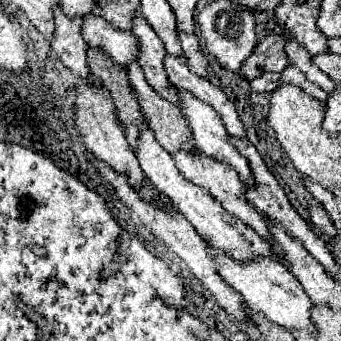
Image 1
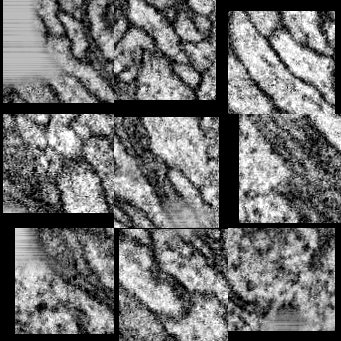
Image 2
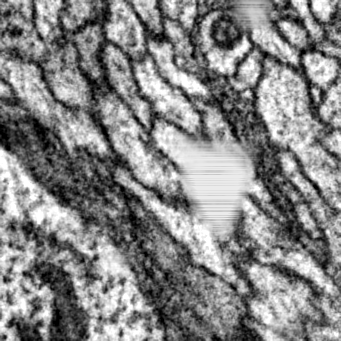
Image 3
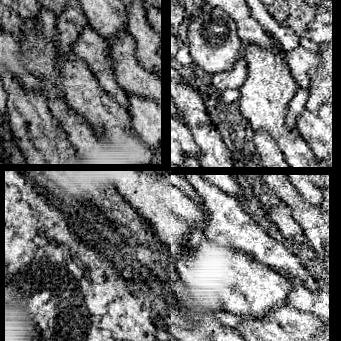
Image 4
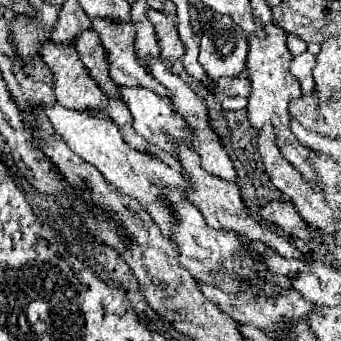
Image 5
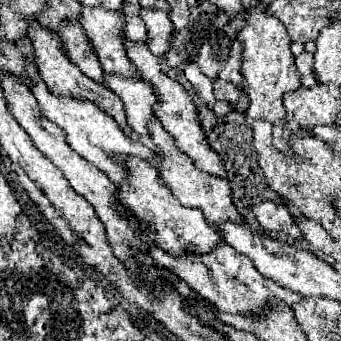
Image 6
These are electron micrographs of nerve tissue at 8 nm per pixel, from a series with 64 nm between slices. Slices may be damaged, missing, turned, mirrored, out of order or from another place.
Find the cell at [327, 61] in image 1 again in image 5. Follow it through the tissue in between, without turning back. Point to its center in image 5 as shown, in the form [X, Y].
[302, 66]

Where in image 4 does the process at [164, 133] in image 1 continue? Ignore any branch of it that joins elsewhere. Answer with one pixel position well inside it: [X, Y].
[95, 51]

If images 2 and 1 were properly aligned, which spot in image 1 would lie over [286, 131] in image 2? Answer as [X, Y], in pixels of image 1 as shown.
[161, 250]

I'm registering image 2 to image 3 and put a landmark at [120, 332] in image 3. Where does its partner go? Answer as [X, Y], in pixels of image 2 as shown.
[245, 213]

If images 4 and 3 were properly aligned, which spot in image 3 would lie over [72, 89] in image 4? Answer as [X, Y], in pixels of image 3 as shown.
[82, 96]

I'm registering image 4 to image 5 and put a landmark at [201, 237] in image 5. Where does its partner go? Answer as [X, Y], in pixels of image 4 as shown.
[189, 241]

